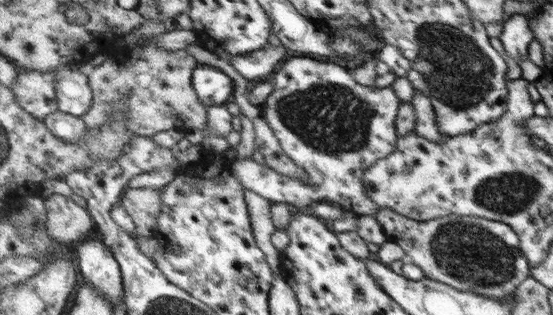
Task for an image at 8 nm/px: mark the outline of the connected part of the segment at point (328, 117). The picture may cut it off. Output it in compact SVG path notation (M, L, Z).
M305 56L291 58L281 66L273 78L273 93L261 106L262 113L287 156L308 174L309 184L289 178L266 163L233 160L233 173L243 188L273 203L295 207L310 206L317 199L336 202L346 211L373 219L381 207L366 196L363 178L368 168L398 148L397 121L403 103L393 86L377 88L357 83L351 68L345 62L317 62Z

